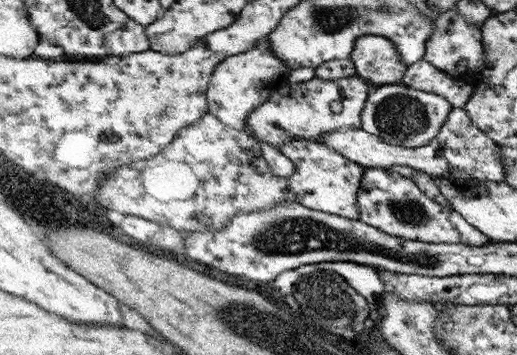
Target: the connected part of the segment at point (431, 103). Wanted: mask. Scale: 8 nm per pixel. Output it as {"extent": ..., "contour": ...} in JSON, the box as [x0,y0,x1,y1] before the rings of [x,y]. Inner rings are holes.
{"extent":[360,84,452,147],"contour":[[[404,84],[377,85],[372,87],[364,103],[360,127],[379,136],[386,144],[421,147],[438,136],[452,110],[452,103],[442,95],[406,87]]]}

